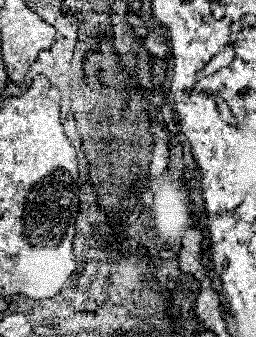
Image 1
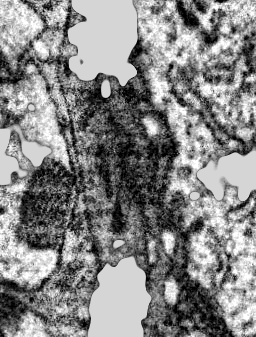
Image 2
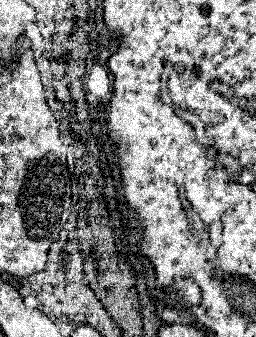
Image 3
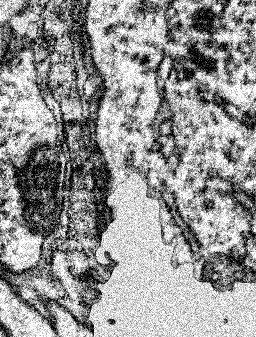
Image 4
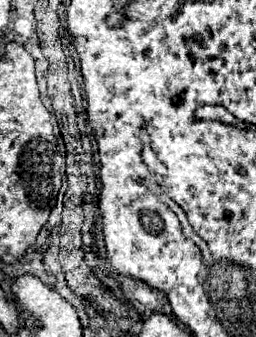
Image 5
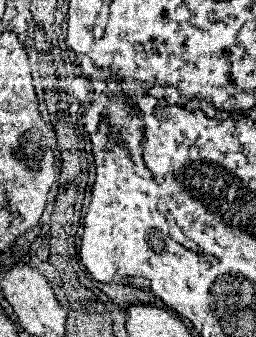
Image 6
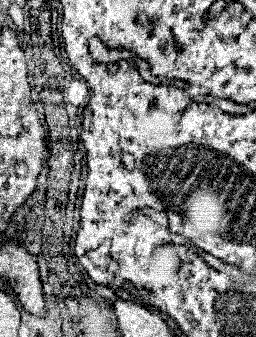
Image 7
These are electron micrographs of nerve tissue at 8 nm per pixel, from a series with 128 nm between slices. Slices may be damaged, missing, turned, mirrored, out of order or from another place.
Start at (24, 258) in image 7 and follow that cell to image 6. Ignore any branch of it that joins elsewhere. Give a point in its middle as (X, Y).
(32, 299)

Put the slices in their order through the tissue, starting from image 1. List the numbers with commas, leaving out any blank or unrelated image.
1, 2, 3, 4, 5, 6, 7

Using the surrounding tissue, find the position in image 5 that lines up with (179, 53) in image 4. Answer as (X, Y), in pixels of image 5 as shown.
(180, 57)

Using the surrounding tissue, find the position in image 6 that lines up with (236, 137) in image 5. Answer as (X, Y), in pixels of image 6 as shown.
(234, 135)

